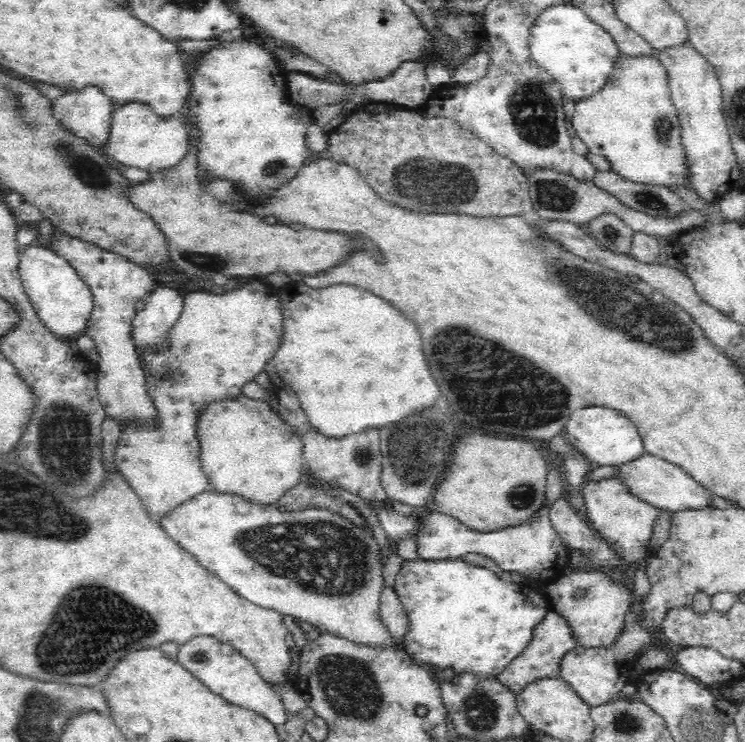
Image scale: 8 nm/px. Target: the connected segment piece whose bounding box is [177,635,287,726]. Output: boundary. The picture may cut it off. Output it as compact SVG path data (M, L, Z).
M200 635L180 646L177 661L199 678L208 688L226 701L246 710L252 710L268 719L275 726L284 724L287 713L284 702L271 682L262 677L256 665L233 646L220 642L216 637Z

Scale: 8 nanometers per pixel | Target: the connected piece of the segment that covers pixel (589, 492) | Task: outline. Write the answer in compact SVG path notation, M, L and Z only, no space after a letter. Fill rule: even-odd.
M619 477L587 479L580 490L586 502L589 522L595 531L627 562L638 563L650 549L650 538L654 524L662 511L648 502L640 500Z

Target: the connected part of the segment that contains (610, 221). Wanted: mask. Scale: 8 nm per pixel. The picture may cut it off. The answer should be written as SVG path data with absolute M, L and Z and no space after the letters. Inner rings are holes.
M604 212L587 222L586 232L594 237L603 249L629 254L635 233L617 214Z

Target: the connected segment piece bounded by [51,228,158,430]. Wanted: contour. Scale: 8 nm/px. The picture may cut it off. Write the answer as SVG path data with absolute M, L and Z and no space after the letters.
M58 228L51 238L51 248L58 256L65 258L86 282L94 297L94 310L85 330L92 334L97 344L100 360L97 391L104 407L106 418L116 419L122 430L130 424L158 424L158 410L148 394L144 369L132 341L132 323L136 302L146 299L154 288L152 276L139 264L119 254L106 252L90 242L71 237Z

